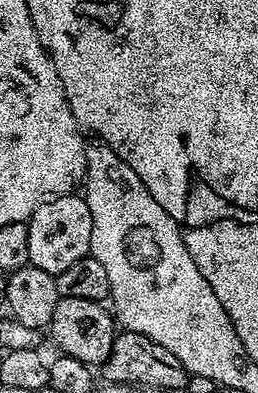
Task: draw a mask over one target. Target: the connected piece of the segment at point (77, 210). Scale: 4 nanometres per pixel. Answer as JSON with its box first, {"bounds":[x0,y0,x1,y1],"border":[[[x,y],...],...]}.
{"bounds":[28,194,91,277],"border":[[[66,194],[42,200],[28,221],[29,264],[43,270],[53,277],[67,270],[71,262],[79,262],[79,258],[90,255],[91,246],[91,210],[87,206],[84,195]]]}

